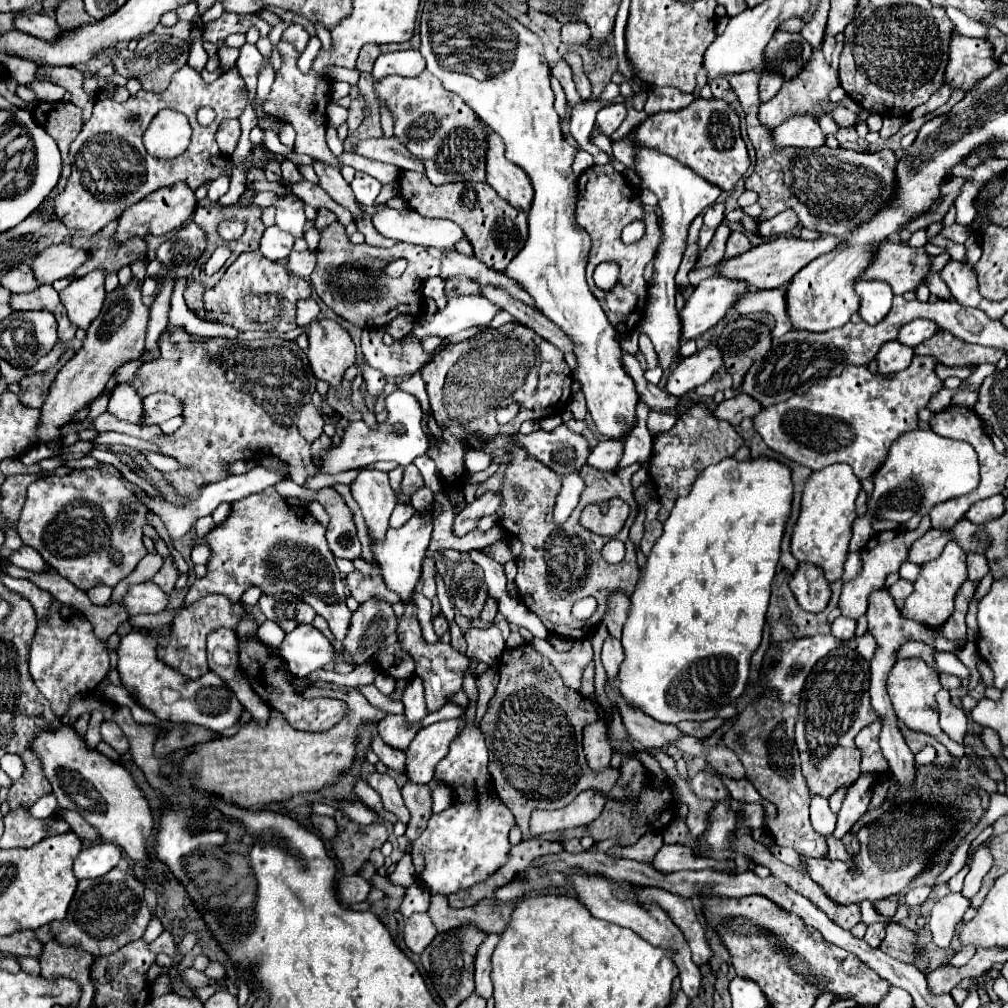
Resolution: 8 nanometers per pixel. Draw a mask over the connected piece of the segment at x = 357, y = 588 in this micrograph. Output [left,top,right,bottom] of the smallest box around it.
[347,571,399,603]

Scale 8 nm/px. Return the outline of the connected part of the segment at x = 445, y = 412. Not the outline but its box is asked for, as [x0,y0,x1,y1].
[421,325,571,489]

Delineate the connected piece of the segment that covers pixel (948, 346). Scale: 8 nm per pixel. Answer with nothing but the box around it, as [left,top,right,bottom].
[913,329,1005,367]

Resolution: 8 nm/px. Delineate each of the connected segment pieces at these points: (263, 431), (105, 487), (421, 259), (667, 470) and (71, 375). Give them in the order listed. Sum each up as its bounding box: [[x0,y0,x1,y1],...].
[[131,331,315,497],[17,465,149,589],[311,221,439,329],[649,403,743,523],[37,279,149,443]]

